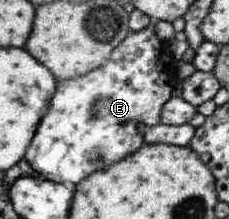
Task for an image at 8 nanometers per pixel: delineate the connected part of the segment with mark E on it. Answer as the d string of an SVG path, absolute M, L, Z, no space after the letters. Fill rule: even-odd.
M153 23L139 31L130 31L104 63L81 76L56 81L55 90L48 100L48 108L35 127L31 142L24 152L29 166L48 181L74 186L93 171L107 168L142 146L145 128L159 124L159 111L171 96L177 84L176 61L166 49L166 43L155 35Z

